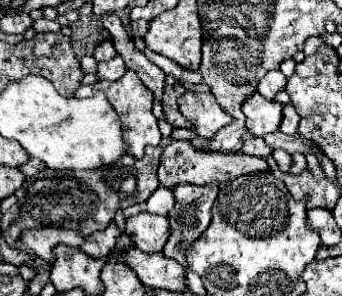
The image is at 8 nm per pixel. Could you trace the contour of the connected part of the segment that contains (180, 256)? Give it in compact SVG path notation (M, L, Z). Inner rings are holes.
M178 184L174 186L174 198L176 198L176 206L174 210L168 214L168 220L170 220L170 226L172 226L172 236L170 240L166 242L162 254L166 258L172 258L176 260L180 266L188 268L186 266L186 248L208 228L210 224L210 208L218 196L218 184L204 184L204 186L196 186L196 184Z

